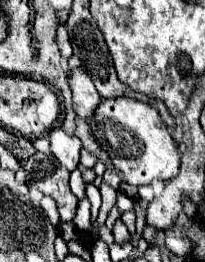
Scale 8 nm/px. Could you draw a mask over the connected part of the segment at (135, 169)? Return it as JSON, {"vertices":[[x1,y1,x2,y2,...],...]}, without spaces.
{"vertices":[[103,98,93,118,89,118,89,126,95,142,109,154,125,184,139,188,153,180,171,180,179,174,177,144,173,144,167,126,153,106,133,98]]}

